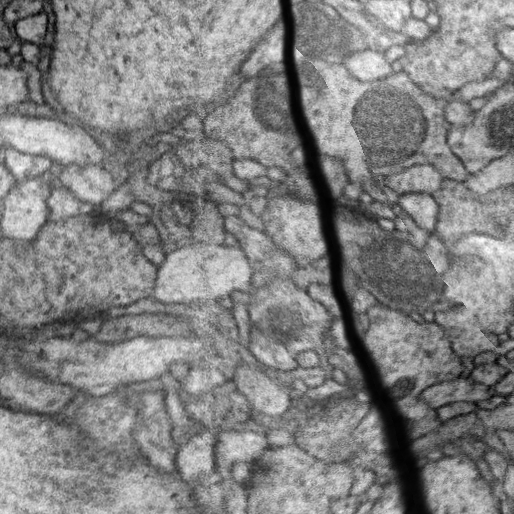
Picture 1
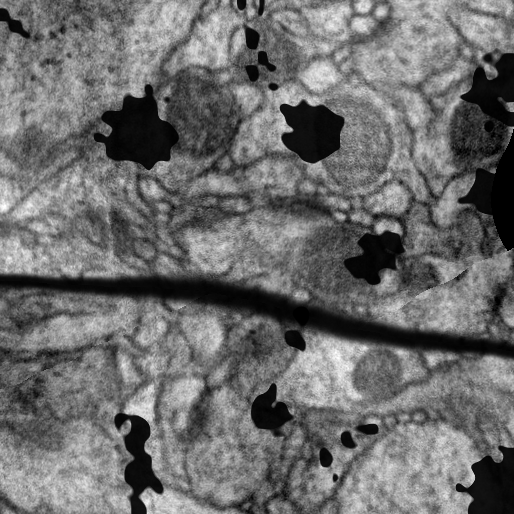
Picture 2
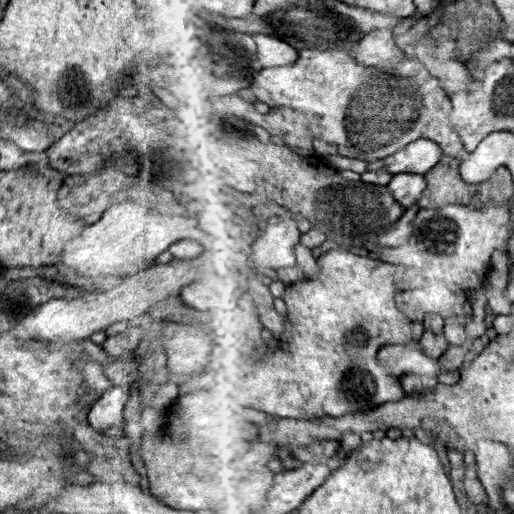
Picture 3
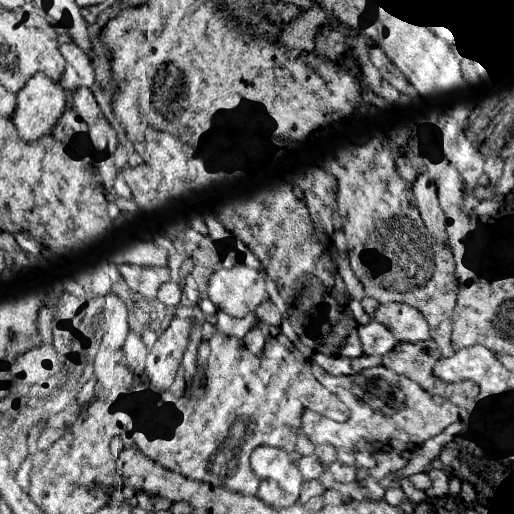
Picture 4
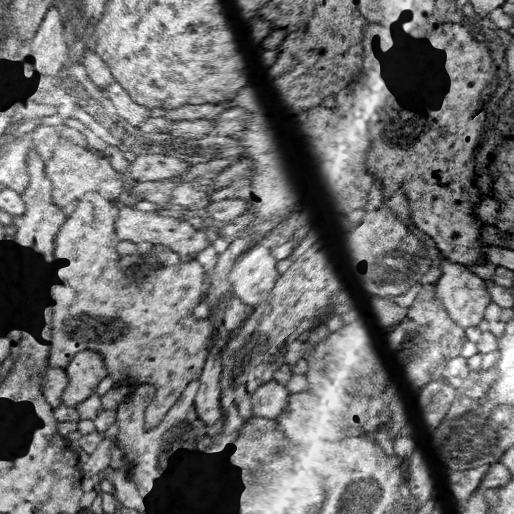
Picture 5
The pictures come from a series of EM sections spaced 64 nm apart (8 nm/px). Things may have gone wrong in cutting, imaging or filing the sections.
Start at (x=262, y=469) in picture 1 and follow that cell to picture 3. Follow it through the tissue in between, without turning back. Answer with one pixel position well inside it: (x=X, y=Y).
(x=200, y=461)

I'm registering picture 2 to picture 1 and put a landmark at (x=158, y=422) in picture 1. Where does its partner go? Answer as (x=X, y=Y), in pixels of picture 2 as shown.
(x=108, y=374)

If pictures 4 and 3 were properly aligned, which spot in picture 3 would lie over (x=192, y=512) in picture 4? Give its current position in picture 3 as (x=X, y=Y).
(x=361, y=443)

